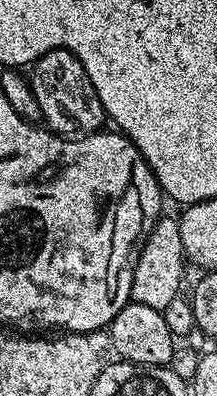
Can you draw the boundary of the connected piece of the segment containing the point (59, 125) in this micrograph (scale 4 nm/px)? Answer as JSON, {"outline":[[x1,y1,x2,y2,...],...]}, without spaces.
{"outline":[[56,48,53,52,43,54,32,65,29,84,41,107,44,123,58,136,89,136,106,127,107,117,103,102,99,102,99,94,95,94,95,86,87,70,83,70,79,58,75,58,73,52]]}

